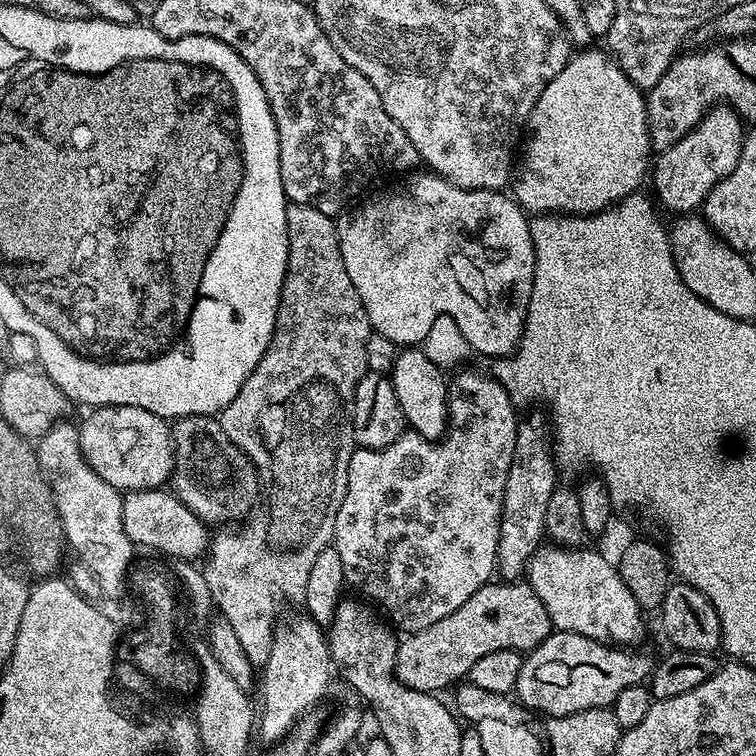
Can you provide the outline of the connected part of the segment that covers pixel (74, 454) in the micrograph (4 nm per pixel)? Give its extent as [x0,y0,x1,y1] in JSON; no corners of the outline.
[35,423,134,576]

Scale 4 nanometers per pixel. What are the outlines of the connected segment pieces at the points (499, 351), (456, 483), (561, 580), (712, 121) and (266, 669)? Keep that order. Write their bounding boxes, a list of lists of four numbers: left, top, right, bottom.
[[339,175,536,358],[334,372,518,634],[526,546,645,646],[650,106,745,214],[258,614,334,742]]

